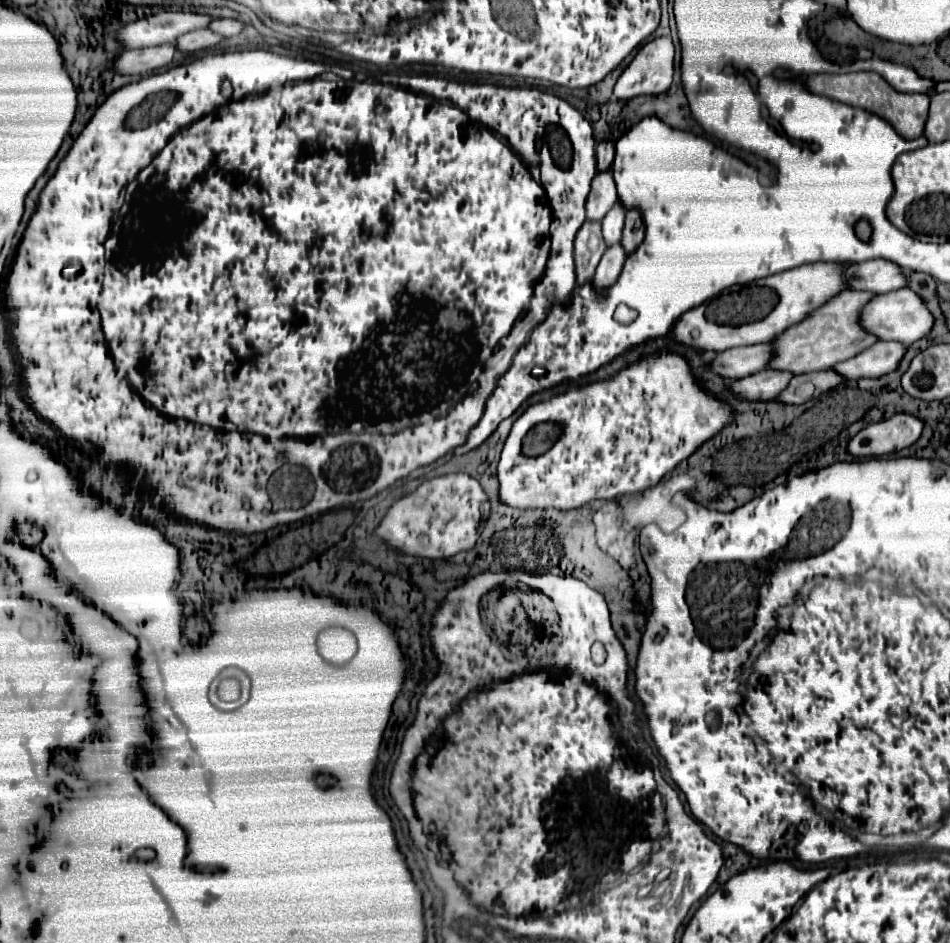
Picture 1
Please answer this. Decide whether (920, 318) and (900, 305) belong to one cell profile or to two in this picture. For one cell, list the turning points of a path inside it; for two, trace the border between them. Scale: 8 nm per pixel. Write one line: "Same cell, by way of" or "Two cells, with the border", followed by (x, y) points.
Same cell, by way of (908, 322)

